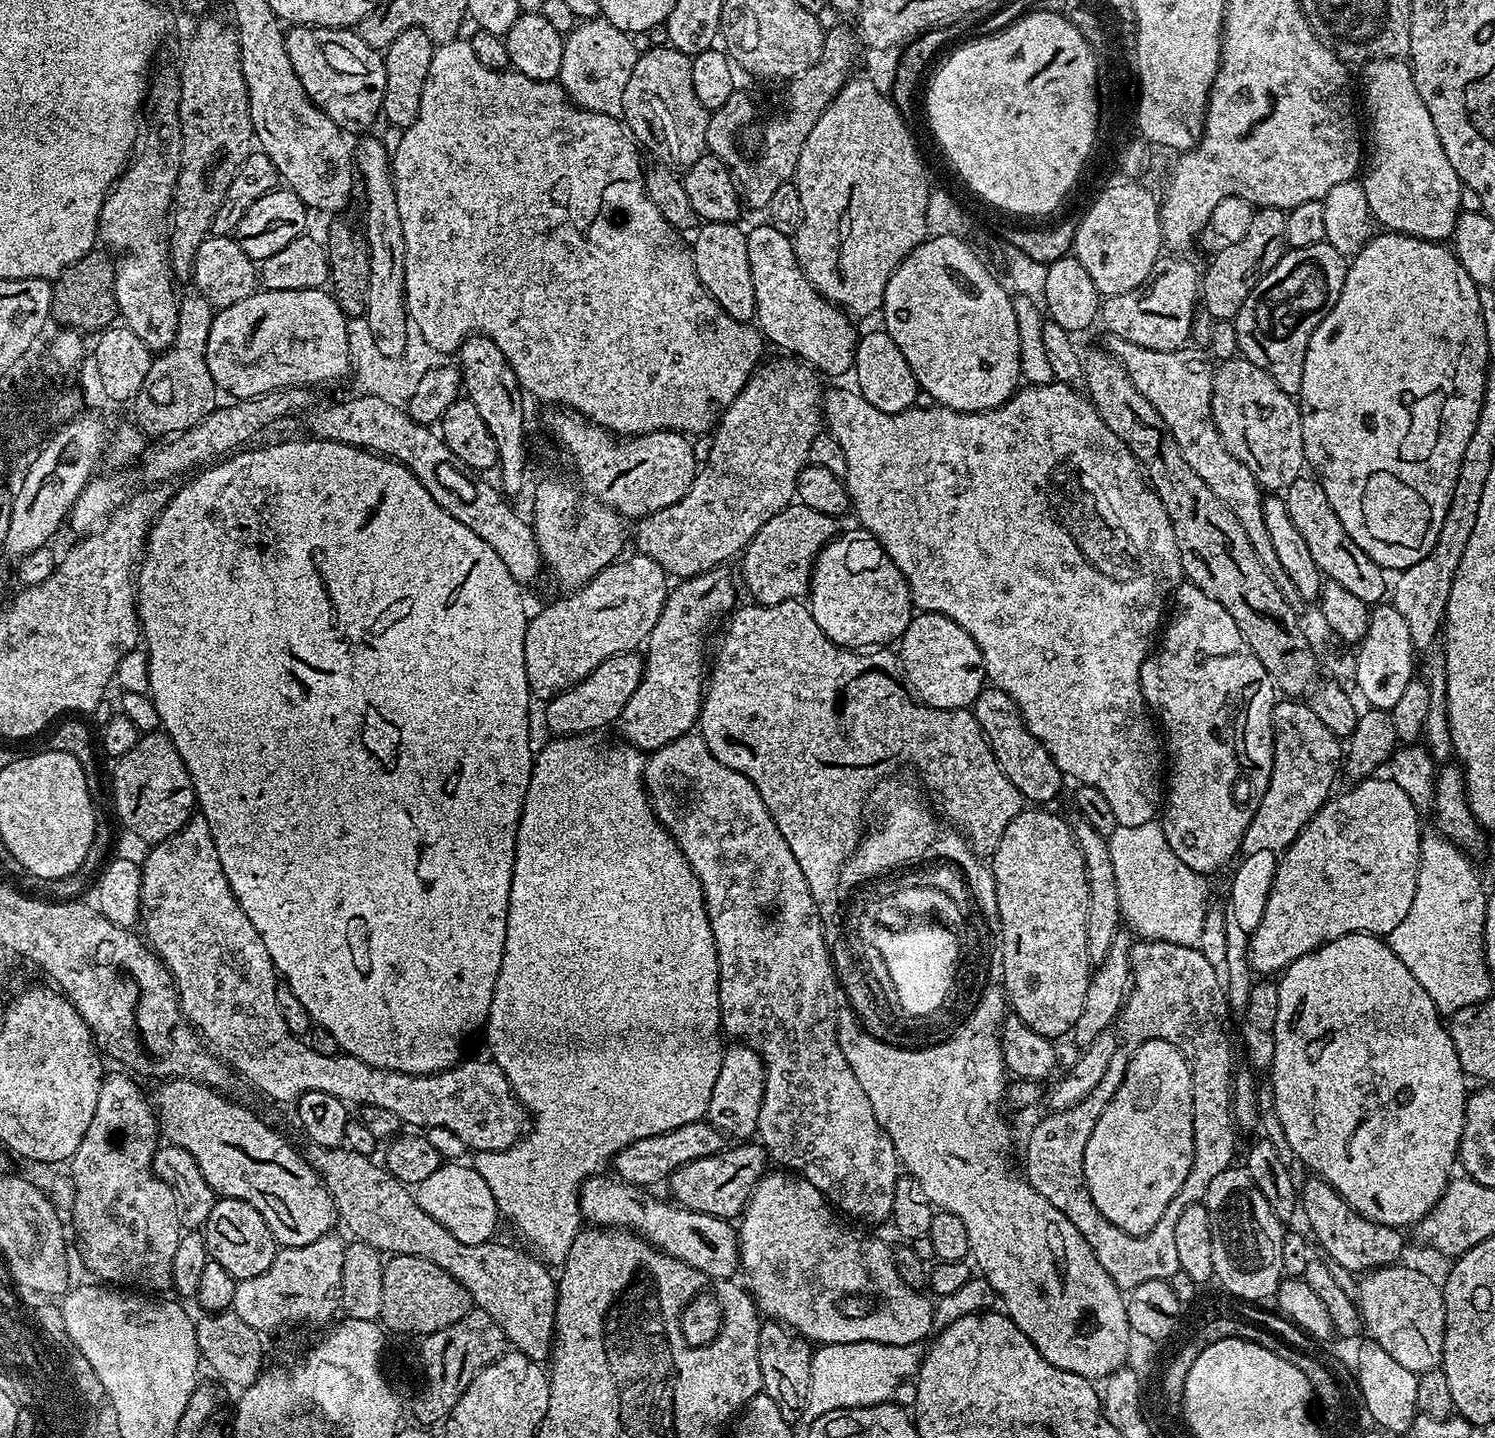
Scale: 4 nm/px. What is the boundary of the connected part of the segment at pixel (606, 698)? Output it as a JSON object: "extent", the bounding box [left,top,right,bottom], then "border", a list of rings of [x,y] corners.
{"extent":[544,650,645,736],"border":[[[636,650],[620,653],[602,662],[585,680],[547,701],[548,709],[544,712],[544,720],[548,723],[549,730],[556,736],[574,736],[596,734],[599,728],[604,728],[607,724],[615,725],[626,702],[630,702],[630,694],[638,690],[645,667],[645,657]]]}

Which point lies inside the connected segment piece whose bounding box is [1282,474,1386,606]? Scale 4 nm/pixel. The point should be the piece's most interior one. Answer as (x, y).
(1340, 559)

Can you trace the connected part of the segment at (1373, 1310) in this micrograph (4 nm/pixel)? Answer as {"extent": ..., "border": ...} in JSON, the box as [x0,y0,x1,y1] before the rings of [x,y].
{"extent":[1358,1263,1446,1373],"border":[[[1403,1263],[1366,1271],[1359,1277],[1358,1307],[1362,1328],[1390,1358],[1414,1373],[1440,1368],[1444,1359],[1446,1310],[1441,1285],[1416,1268],[1403,1268]]]}

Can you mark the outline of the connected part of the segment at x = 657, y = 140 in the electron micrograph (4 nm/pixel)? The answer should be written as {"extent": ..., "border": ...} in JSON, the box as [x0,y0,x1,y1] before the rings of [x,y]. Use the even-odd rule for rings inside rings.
{"extent":[622,46,709,170],"border":[[[663,46],[664,48],[652,48],[649,52],[641,51],[634,64],[634,70],[631,71],[630,78],[627,80],[626,92],[622,99],[622,120],[626,125],[631,137],[636,141],[637,145],[645,153],[653,152],[657,156],[661,165],[667,166],[673,170],[686,170],[690,166],[694,166],[694,162],[698,162],[700,156],[705,155],[708,143],[706,142],[706,126],[708,125],[709,109],[702,106],[702,102],[698,102],[698,94],[694,94],[694,82],[690,79],[691,59],[686,54],[682,54],[678,49],[671,46]]]}

